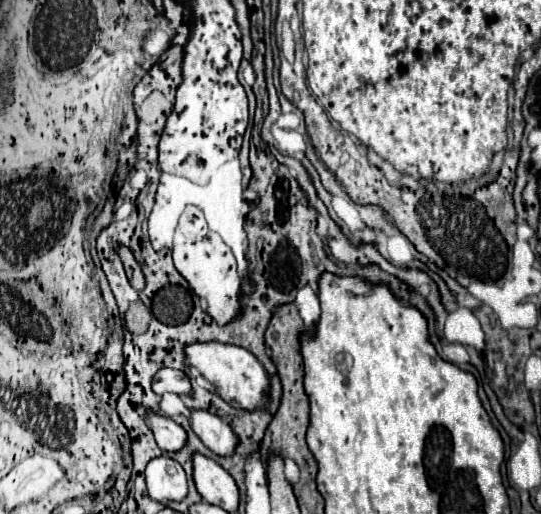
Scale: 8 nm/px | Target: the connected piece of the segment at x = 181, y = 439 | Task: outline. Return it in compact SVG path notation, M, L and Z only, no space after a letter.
M147 411L145 421L147 421L149 429L153 431L159 449L163 449L163 451L179 451L185 445L187 433L173 419L163 417L159 413L153 413L153 411Z

